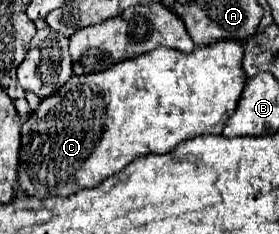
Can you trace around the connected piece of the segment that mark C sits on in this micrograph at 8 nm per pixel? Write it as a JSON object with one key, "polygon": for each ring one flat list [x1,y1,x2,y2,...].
{"polygon":[[218,40,214,46,194,48,190,54,162,46,124,60,104,72,72,76,54,96,44,98,38,110,30,114,28,122,22,124,18,168,22,190,36,198,70,196,80,188,96,188,100,182,126,168,134,158,166,154,178,144,202,134,222,134,246,86,246,78,242,76,242,44,240,40]]}

